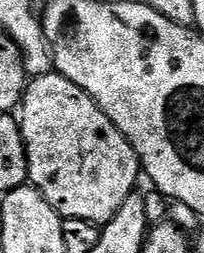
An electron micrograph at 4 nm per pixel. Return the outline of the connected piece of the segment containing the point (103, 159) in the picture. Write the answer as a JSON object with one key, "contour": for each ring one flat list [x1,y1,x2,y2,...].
{"contour":[[48,72,28,82,19,106,19,124,27,151,29,181,62,219,83,219,102,227,112,220,127,197,138,188,137,176,140,178,143,173,141,161,131,143,127,143,115,123,111,123,111,119,103,115,103,111,90,99,87,91,75,87,75,83,71,83,71,79,67,79,62,73]]}

